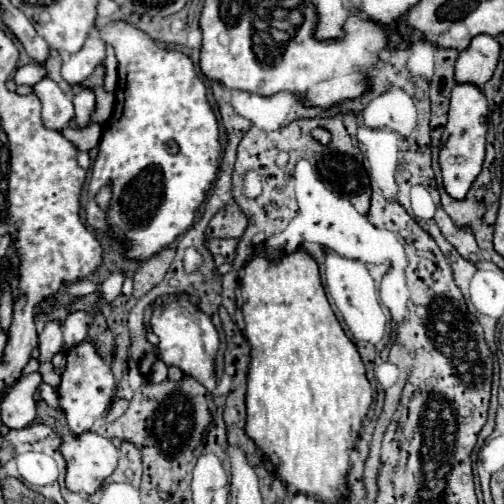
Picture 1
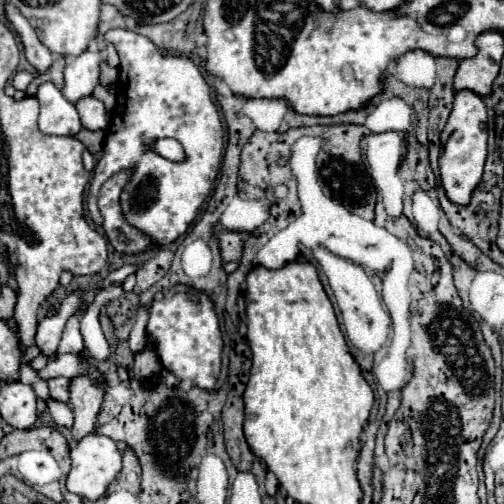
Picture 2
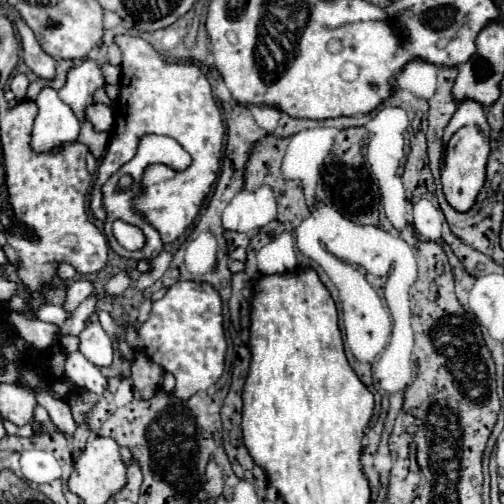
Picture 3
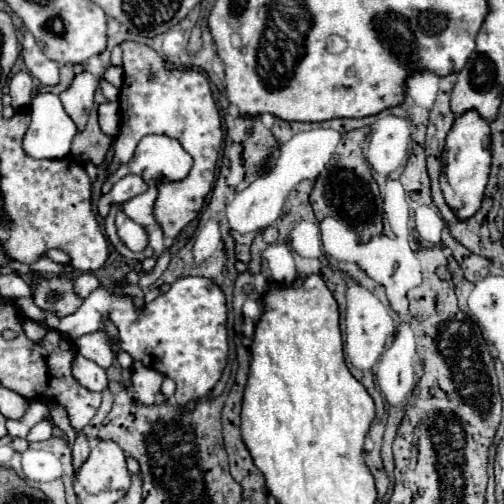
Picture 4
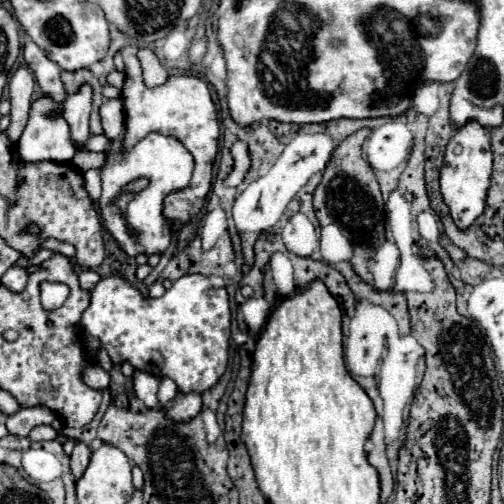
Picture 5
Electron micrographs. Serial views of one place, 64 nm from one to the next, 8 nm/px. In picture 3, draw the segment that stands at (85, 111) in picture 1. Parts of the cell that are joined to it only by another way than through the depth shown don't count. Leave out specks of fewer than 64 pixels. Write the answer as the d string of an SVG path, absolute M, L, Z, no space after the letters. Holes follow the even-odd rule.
M92 104L86 110L86 120L90 120L96 132L110 132L114 128L114 110L104 104Z

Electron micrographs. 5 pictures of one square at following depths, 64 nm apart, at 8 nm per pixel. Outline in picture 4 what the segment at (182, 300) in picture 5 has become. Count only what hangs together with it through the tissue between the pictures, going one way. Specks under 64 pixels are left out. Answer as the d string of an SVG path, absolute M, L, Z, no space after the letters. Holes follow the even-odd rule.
M202 276L178 278L168 292L148 302L142 308L134 306L134 298L122 292L110 290L110 286L98 286L72 316L60 318L54 312L40 310L32 304L32 298L18 298L18 310L32 318L44 320L50 328L60 330L66 338L76 340L88 332L104 332L104 320L108 318L116 330L118 340L110 338L112 352L128 352L134 360L148 368L160 370L164 376L176 382L176 402L184 406L190 400L204 398L220 380L228 356L228 310L226 298L220 286Z

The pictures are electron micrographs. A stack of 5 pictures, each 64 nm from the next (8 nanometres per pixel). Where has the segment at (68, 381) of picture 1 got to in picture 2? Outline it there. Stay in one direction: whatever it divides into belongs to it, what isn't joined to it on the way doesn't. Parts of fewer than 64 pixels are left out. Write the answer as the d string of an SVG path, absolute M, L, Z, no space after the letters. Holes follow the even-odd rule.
M90 366L88 378L72 378L70 382L70 400L68 406L74 412L74 428L72 436L76 442L80 442L84 436L94 432L96 426L96 414L102 404L104 392L96 386L96 380L100 380L102 374L96 370L96 366Z

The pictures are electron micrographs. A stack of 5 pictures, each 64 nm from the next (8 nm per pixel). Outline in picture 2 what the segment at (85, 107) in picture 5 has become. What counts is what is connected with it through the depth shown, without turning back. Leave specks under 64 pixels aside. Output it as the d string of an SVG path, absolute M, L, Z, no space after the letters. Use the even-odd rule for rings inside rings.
M86 50L66 66L64 70L66 84L62 88L62 94L68 102L76 104L80 98L90 96L92 90L100 84L100 70L98 70L100 60L102 60L100 52Z

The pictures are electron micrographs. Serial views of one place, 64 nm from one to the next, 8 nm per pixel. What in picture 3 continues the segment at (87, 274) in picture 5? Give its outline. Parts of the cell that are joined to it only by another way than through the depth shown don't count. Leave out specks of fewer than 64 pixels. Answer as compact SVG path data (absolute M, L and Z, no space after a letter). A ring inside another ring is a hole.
M82 278L82 280L72 282L70 288L68 288L68 298L66 298L64 310L66 310L66 312L72 312L72 310L74 310L82 300L86 300L92 292L94 292L94 284L92 284L90 280Z

